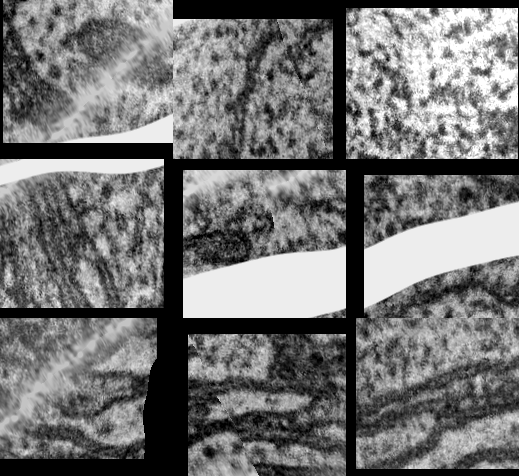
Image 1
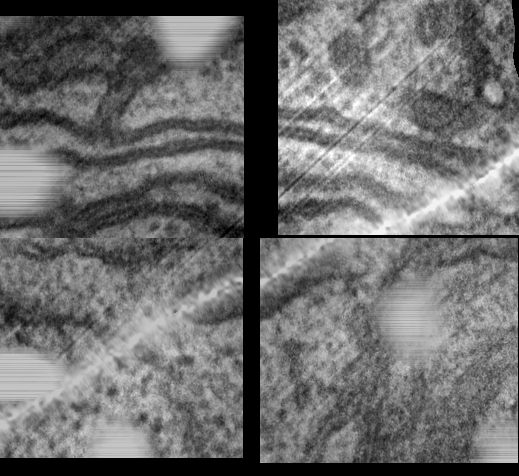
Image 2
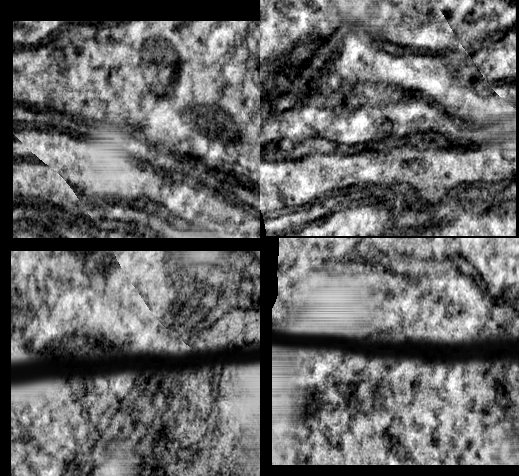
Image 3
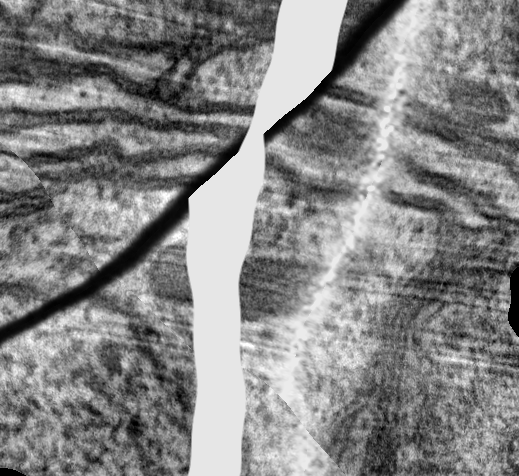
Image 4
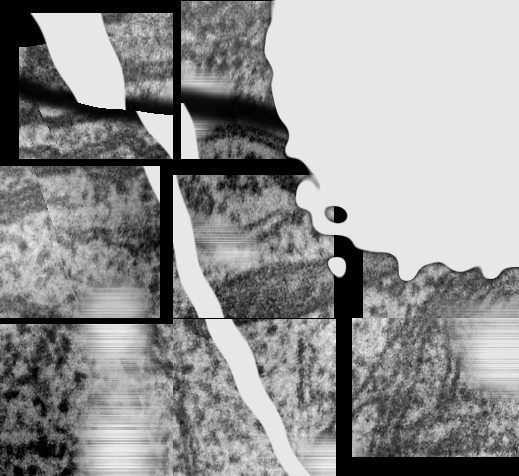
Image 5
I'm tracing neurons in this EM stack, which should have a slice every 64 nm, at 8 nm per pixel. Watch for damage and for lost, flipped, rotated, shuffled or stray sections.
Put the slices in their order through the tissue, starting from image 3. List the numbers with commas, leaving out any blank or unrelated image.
3, 2, 5, 4, 1

